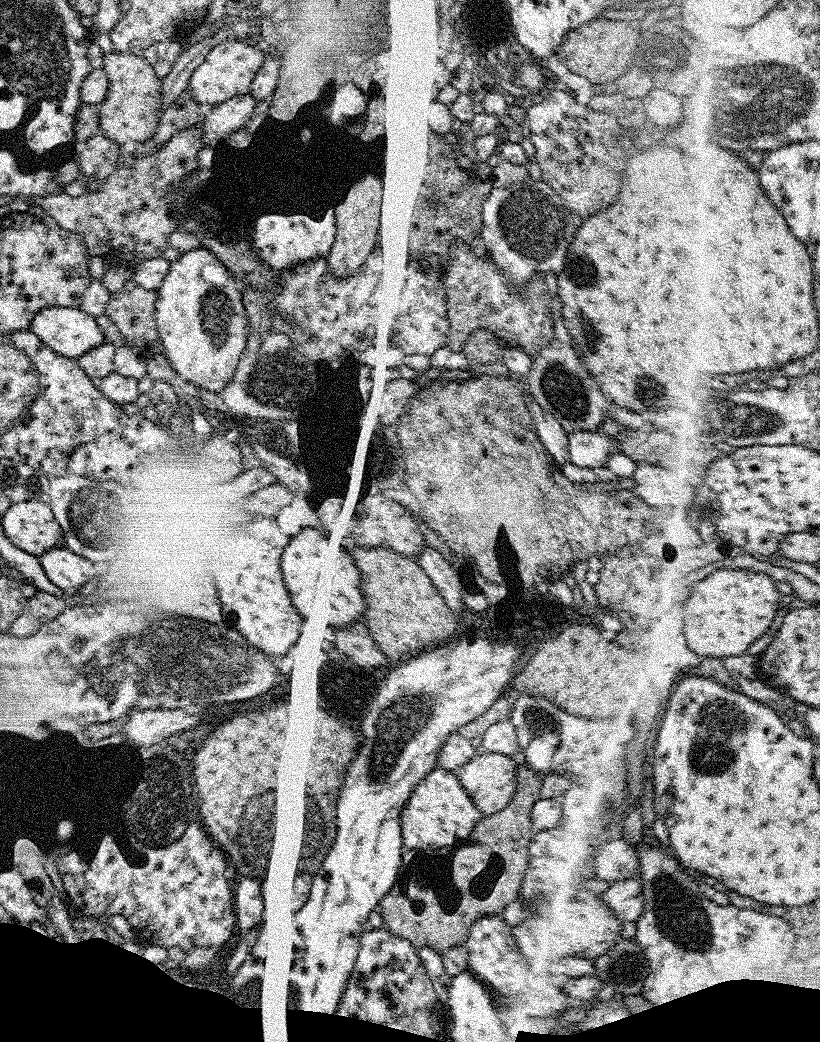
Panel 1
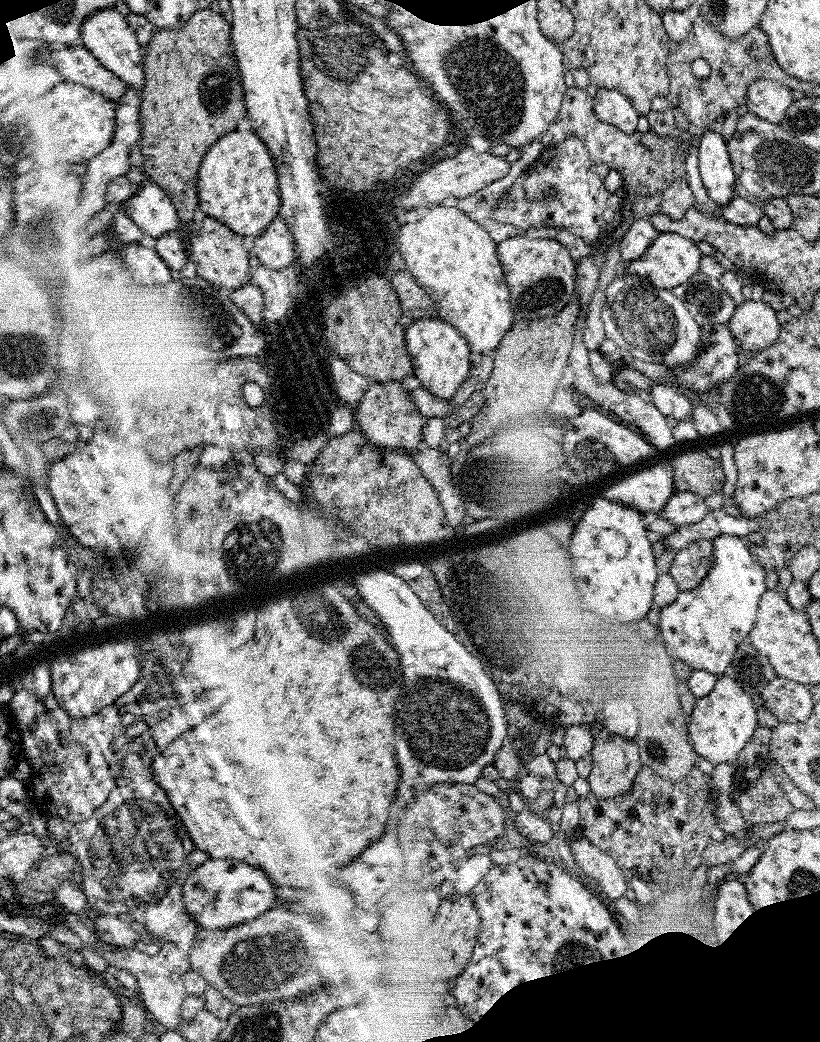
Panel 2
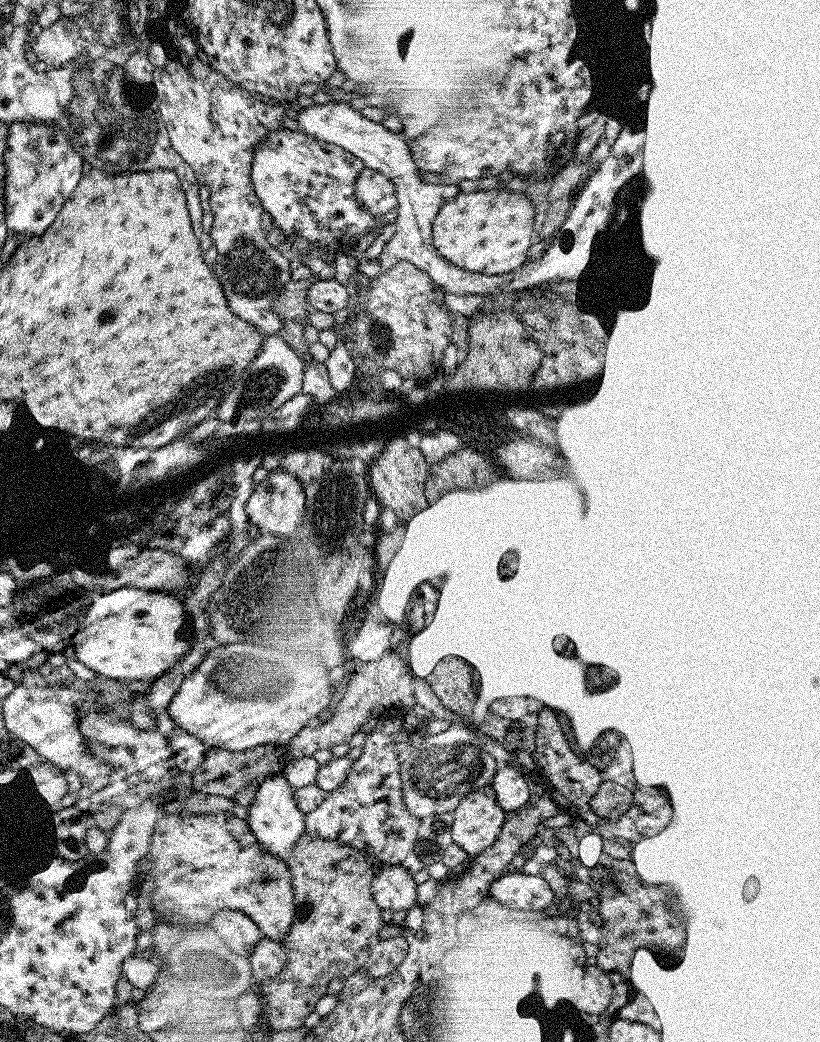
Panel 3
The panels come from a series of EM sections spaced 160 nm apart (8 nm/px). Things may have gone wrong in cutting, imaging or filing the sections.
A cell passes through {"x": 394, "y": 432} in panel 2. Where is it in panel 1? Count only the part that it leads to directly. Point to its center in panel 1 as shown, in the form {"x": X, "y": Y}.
{"x": 367, "y": 520}

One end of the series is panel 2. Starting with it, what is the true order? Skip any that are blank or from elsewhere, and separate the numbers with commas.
2, 3, 1

